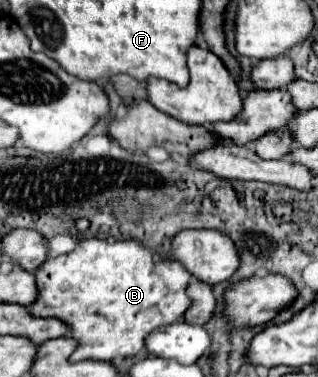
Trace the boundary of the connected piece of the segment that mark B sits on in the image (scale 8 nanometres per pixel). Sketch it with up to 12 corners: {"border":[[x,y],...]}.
{"border":[[82,239],[36,271],[34,317],[70,361],[142,351],[190,273],[138,241]]}

